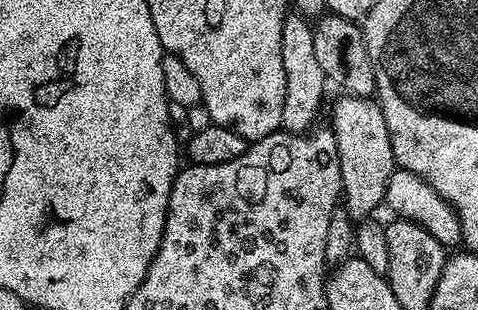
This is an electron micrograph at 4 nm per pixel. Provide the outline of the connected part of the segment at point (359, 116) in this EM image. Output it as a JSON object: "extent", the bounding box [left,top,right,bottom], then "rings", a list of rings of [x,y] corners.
{"extent":[329,94,397,220],"rings":[[[343,94],[331,110],[329,129],[335,133],[337,156],[341,164],[341,191],[348,218],[367,220],[383,202],[387,194],[387,185],[397,173],[393,144],[389,140],[389,128],[385,124],[383,110],[378,101],[371,98],[358,98],[352,94]]]}

